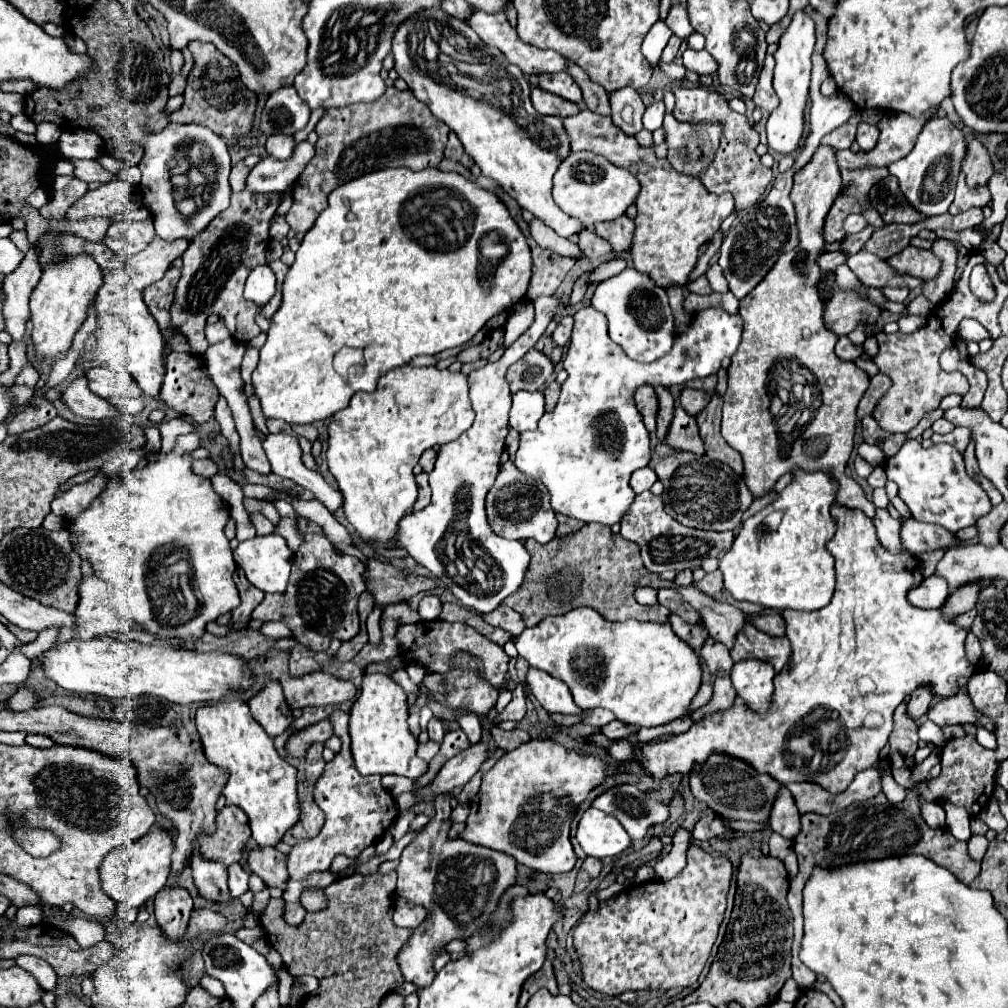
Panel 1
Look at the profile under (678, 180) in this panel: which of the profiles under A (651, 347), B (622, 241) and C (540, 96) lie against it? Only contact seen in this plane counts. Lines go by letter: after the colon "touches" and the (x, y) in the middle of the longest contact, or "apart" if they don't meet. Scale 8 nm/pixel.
A: touches (648, 276)
B: touches (633, 237)
C: touches (573, 114)

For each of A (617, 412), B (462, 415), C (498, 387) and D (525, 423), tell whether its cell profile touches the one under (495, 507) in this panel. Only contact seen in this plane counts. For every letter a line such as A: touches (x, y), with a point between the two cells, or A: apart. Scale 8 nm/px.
A: touches (538, 480)
B: apart
C: touches (486, 514)
D: apart

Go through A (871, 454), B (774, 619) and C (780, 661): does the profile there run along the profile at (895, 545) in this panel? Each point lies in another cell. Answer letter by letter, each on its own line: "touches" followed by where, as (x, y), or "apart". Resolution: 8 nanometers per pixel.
A: apart
B: apart
C: apart

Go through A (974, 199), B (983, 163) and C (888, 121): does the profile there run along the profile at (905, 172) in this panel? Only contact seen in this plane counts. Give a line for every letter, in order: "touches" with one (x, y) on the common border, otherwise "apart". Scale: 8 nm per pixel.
A: touches (954, 193)
B: touches (963, 156)
C: touches (914, 143)

